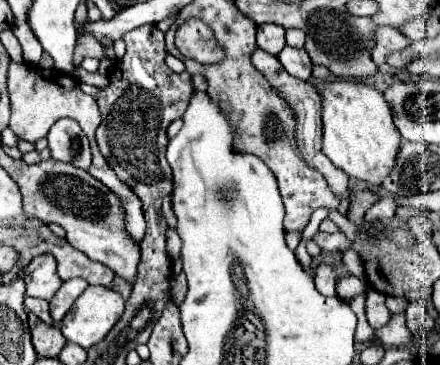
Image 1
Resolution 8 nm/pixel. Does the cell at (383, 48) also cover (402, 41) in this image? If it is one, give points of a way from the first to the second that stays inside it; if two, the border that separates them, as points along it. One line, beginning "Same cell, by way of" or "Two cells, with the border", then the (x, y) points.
Same cell, by way of (391, 47)

